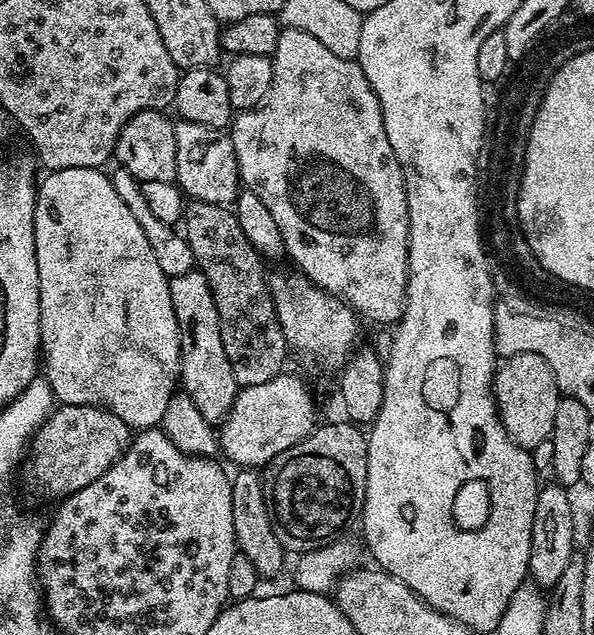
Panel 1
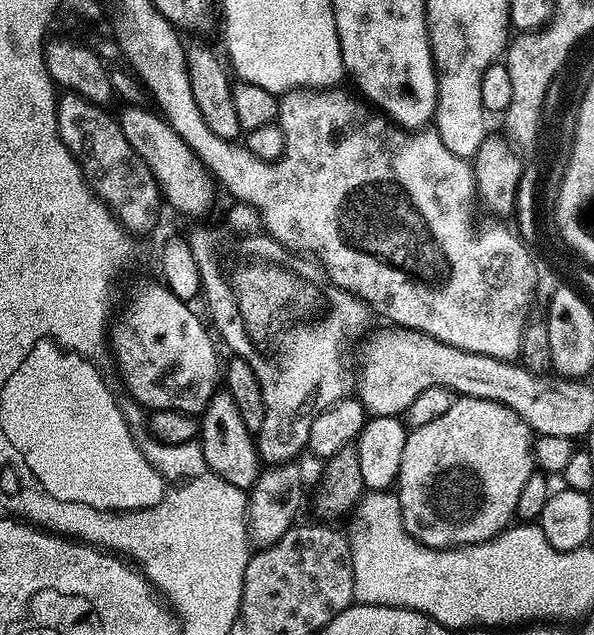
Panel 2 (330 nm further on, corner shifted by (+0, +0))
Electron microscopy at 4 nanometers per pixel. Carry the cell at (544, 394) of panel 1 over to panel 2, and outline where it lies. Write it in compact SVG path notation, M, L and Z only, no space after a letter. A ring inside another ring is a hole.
M469 396L453 399L450 410L446 410L446 414L434 418L434 422L426 422L426 426L411 429L406 438L406 450L402 450L402 466L394 485L394 491L400 503L404 529L418 543L424 544L428 548L464 548L468 544L480 544L491 536L496 536L504 531L513 523L522 486L525 486L526 480L534 472L533 441L534 433L528 423L522 418L518 418L518 414L514 414L514 410L510 410L505 404L499 404L486 398L470 398Z

